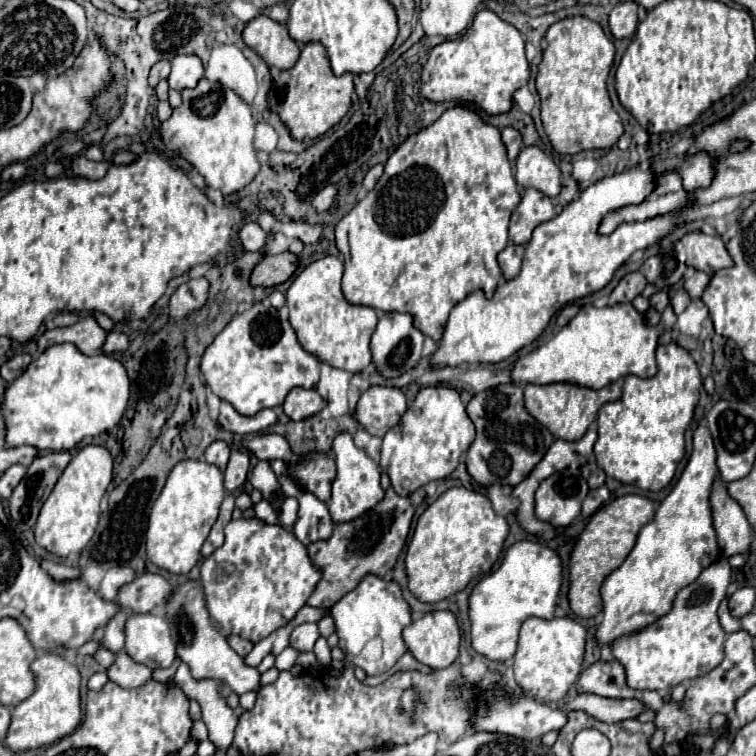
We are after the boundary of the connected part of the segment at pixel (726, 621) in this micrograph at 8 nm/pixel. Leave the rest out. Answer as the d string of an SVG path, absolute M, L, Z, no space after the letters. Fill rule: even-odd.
M724 599L724 601L720 603L718 615L720 615L720 625L724 627L726 633L734 633L734 631L740 629L740 621L734 619L734 617L730 615L730 611L728 611L728 599Z

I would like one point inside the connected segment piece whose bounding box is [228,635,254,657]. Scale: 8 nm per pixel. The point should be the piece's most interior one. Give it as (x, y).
(241, 646)

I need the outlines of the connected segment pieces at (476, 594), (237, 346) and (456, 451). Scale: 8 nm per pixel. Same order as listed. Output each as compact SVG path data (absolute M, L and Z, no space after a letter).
M518 541L506 549L496 571L482 577L470 593L472 647L492 661L506 661L516 653L520 625L528 617L554 617L562 585L560 557L546 545Z
M262 301L230 319L206 349L200 369L214 395L228 401L238 413L254 415L264 407L282 405L294 387L316 387L320 365L320 359L298 343L290 321L280 317L268 301Z
M424 387L406 409L400 423L384 435L380 467L388 473L398 495L410 495L434 479L448 477L474 437L474 423L466 413L460 393L450 387Z

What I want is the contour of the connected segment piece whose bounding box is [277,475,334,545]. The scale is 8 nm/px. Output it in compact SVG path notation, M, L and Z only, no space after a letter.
M284 475L277 477L282 487L282 491L286 491L288 495L298 499L298 519L292 527L292 533L306 545L318 541L318 539L328 539L332 535L332 517L330 511L326 507L326 503L322 503L320 499L316 499L310 491L302 491L298 489L290 479Z

